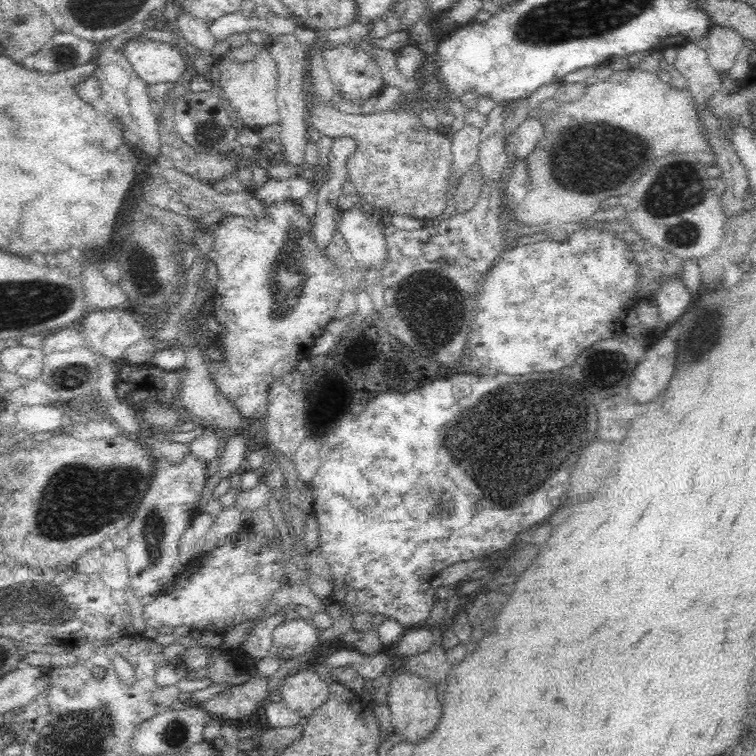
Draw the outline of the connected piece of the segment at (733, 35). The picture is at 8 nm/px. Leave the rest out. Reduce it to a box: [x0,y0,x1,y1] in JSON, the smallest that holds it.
[704,25,744,73]

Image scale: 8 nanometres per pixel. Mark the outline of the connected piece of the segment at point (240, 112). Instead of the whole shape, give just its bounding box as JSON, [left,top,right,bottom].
[219,46,280,130]

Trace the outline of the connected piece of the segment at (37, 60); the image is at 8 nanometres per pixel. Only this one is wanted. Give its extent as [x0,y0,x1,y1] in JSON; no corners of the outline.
[34,31,99,74]

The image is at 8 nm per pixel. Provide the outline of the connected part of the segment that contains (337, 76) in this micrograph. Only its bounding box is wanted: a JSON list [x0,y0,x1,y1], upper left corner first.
[321,45,386,106]

